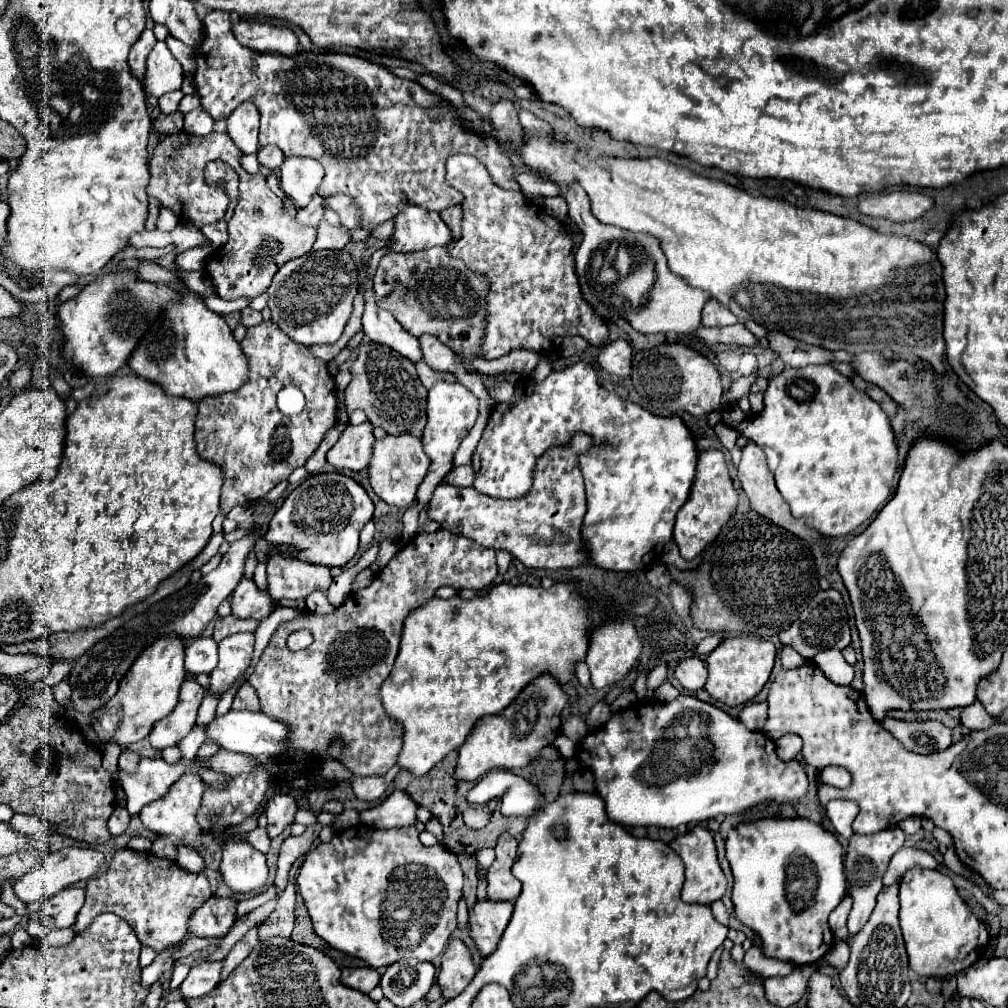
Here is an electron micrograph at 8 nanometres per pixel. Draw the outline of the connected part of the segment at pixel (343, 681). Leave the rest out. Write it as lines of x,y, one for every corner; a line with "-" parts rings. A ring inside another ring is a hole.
446,530
416,534
412,542
376,572
370,586
350,594
330,616
300,614
282,622
248,682
256,688
262,702
260,712
288,726
290,746
284,756
252,756
256,760
252,772
230,776
220,786
206,786
202,806
196,814
200,830
212,834
214,818
222,828
240,826
250,816
258,818
262,814
260,804
278,780
288,780
324,760
340,762
354,776
386,774
396,764
402,730
386,718
378,690
398,656
404,618
410,610
434,598
440,586
482,590
496,576
494,550
-
296,630
308,630
314,642
300,652
290,652
286,650
286,638
-
334,742
342,744
342,752
336,758
332,758
328,748

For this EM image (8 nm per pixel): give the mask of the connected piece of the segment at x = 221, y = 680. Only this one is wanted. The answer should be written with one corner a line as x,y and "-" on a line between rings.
238,632
224,638
218,644
220,660
218,666
210,672
210,690
224,694
226,688
242,676
252,660
254,632

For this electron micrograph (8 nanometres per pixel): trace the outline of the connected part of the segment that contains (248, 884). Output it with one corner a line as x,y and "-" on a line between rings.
232,836
224,840
224,856
218,872
232,892
238,894
262,892
268,884
266,856
248,842
234,840

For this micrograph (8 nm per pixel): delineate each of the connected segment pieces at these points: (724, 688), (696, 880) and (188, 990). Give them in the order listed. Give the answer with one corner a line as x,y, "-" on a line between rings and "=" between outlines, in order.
756,638
722,640
706,658
708,694
726,706
738,706
738,704
750,702
768,682
772,666
774,666
774,658
776,658
776,648
772,642
756,640
=
696,826
690,832
674,838
670,842
670,846
682,858
682,862
686,866
686,880
684,880
684,888
682,888
682,900
684,902
698,902
698,904
712,904
714,900
720,900
726,892
726,876
724,876
724,872
720,868
720,862
718,862
712,832
708,828
=
216,960
216,962
198,962
190,968
186,980
180,984
180,990
184,994
184,998
200,998
206,996
218,982
220,982
220,974
222,974
222,966
224,960

